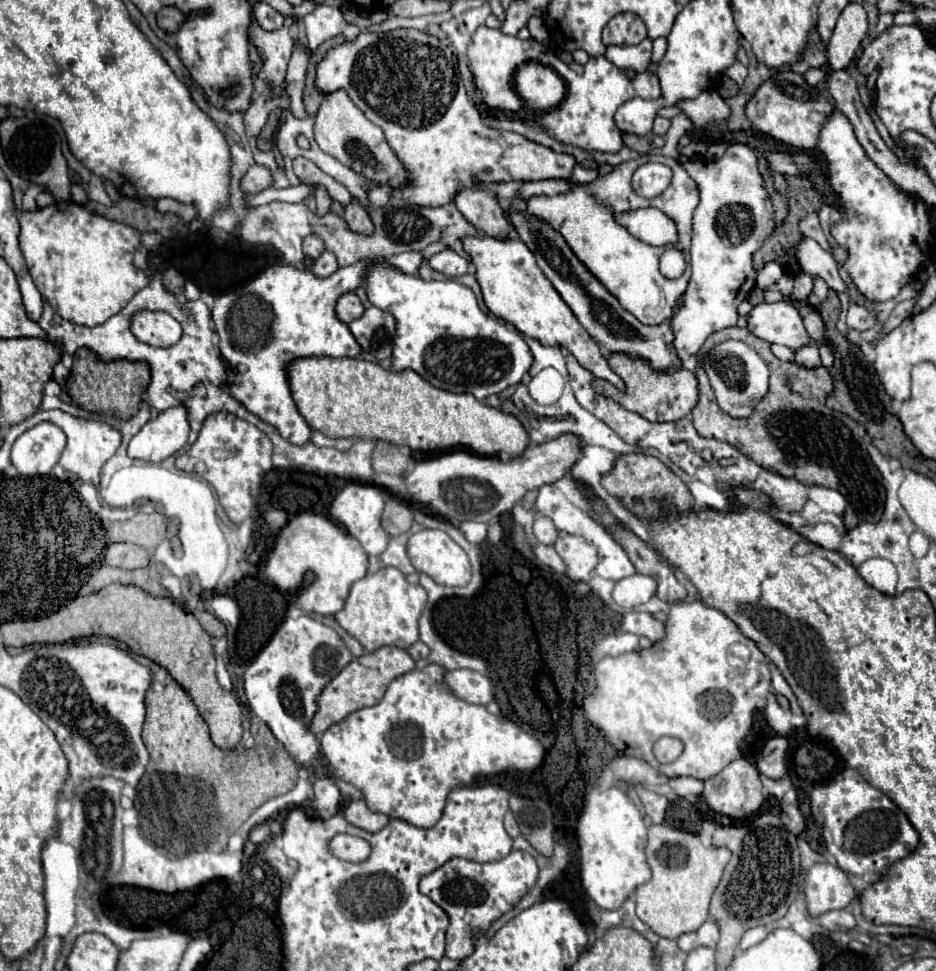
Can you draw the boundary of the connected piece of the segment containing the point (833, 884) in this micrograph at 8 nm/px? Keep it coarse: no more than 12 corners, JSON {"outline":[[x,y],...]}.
{"outline":[[813,865],[805,883],[811,917],[857,897],[847,873]]}

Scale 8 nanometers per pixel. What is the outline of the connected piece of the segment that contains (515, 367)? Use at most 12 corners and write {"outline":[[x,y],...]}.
{"outline":[[367,267],[395,371],[479,401],[533,365],[523,335],[451,279]]}

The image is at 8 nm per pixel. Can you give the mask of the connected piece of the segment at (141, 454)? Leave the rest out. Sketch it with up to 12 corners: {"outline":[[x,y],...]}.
{"outline":[[167,409],[127,447],[159,463],[187,445],[187,409]]}

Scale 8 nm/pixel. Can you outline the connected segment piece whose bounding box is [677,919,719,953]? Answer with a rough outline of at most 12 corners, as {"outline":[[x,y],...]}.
{"outline":[[709,919],[695,933],[679,937],[683,953],[697,947],[715,947],[719,939],[715,921]]}

